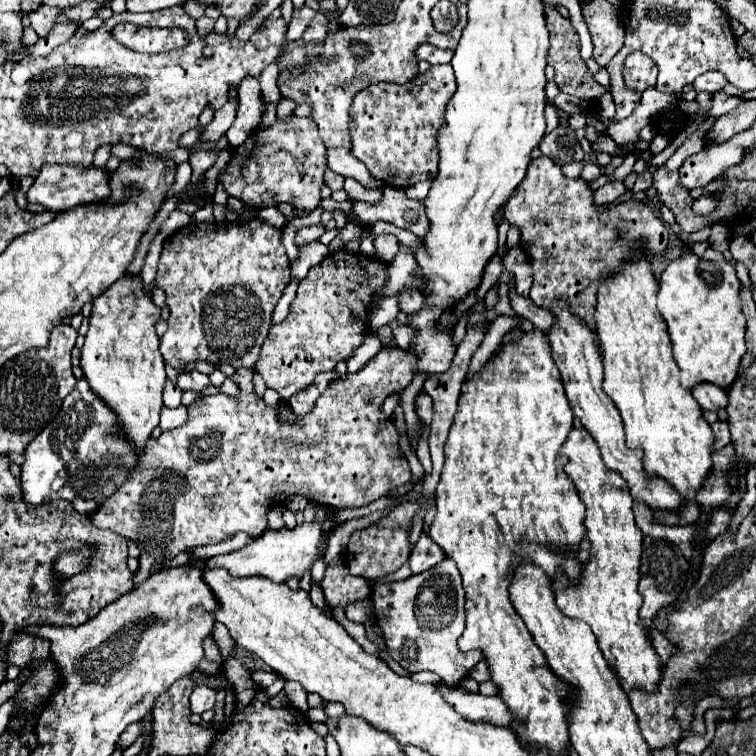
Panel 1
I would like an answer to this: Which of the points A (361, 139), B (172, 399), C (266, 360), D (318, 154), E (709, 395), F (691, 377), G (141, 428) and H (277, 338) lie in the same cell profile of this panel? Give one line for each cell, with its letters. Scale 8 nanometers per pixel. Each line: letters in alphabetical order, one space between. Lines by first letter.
A
B
C H
D
E
F
G

